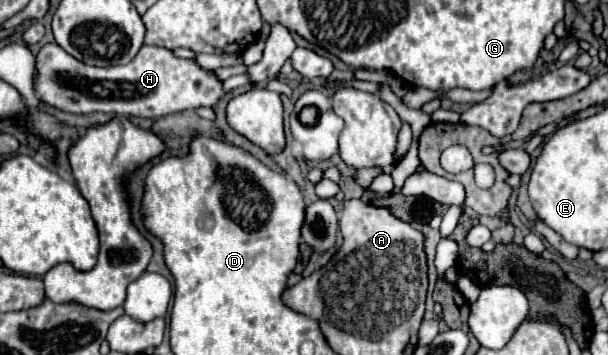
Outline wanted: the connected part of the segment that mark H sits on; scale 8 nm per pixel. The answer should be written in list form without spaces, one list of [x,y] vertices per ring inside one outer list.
[[[58,43],[44,45],[38,53],[38,81],[36,81],[36,91],[40,97],[66,111],[66,113],[116,113],[116,115],[130,115],[130,117],[162,117],[162,115],[172,115],[172,113],[182,113],[198,107],[214,107],[226,91],[222,89],[222,81],[216,77],[214,71],[202,69],[194,59],[180,59],[176,57],[170,49],[166,47],[150,47],[144,45],[138,55],[128,63],[128,65],[118,65],[118,67],[92,67],[86,65],[72,55],[68,55]]]

